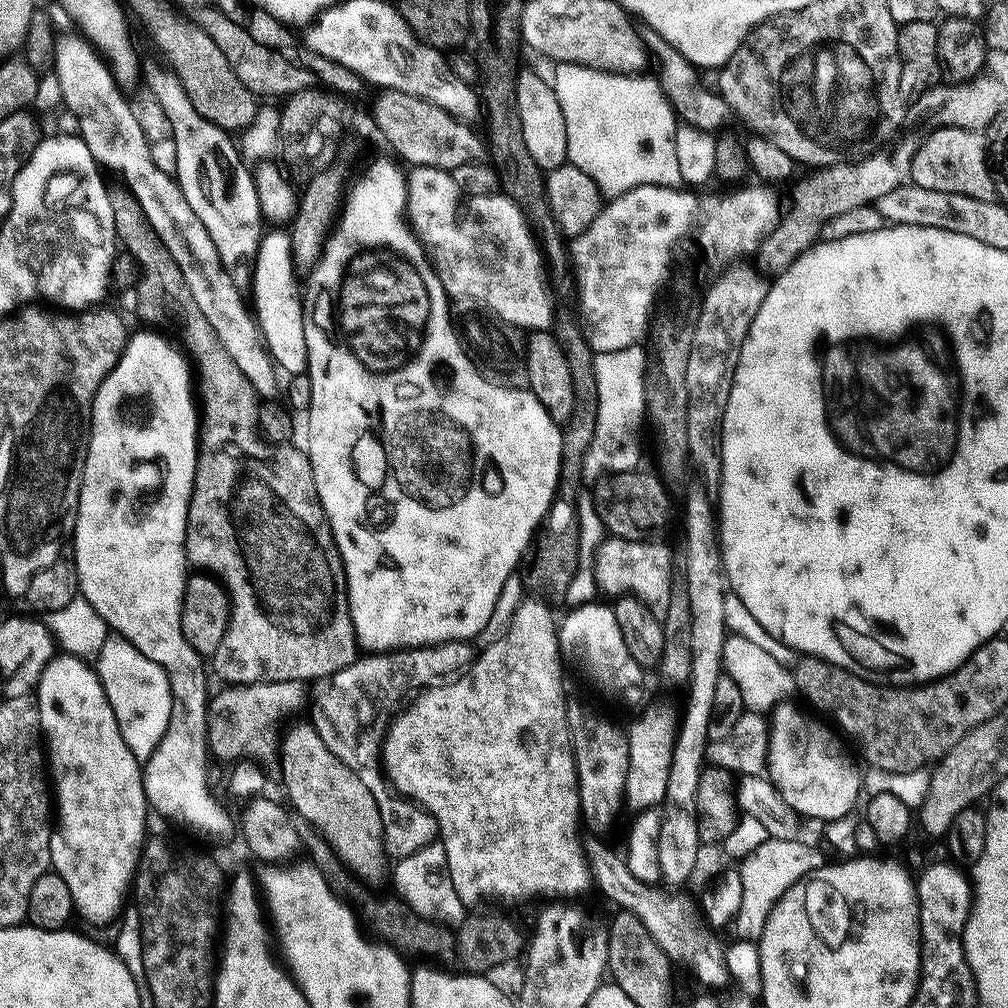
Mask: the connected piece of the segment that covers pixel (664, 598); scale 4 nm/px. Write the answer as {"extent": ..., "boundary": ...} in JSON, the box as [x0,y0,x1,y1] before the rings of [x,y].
{"extent":[594,538,672,617],"boundary":[[[605,538],[600,541],[596,550],[594,571],[596,573],[596,587],[613,598],[636,597],[645,604],[657,617],[663,617],[670,606],[672,597],[672,556],[664,544],[651,544],[651,539],[618,540]]]}

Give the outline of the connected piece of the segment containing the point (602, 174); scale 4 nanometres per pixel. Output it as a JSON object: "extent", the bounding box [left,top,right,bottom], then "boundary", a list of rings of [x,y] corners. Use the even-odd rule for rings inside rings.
{"extent":[550,63,681,197],"boundary":[[[557,63],[556,77],[551,77],[550,83],[556,89],[556,97],[562,106],[562,118],[566,118],[566,142],[568,143],[567,163],[572,164],[582,174],[589,176],[596,183],[597,188],[605,197],[621,196],[622,193],[637,188],[643,184],[657,184],[663,188],[676,188],[681,183],[680,170],[678,168],[678,150],[676,149],[676,129],[678,117],[672,103],[666,98],[666,94],[660,89],[659,79],[648,77],[648,74],[621,74],[619,72],[600,72],[597,68],[587,68],[581,64]]]}

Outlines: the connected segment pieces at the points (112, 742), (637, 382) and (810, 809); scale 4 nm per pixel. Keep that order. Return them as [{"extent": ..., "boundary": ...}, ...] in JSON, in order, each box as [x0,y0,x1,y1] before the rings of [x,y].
[{"extent":[38,654,150,924],"boundary":[[[67,654],[53,655],[48,665],[44,668],[38,681],[38,707],[40,710],[40,731],[43,739],[46,741],[46,760],[50,765],[50,780],[54,785],[54,808],[58,813],[58,819],[55,821],[52,830],[52,841],[50,842],[50,854],[52,855],[52,868],[70,886],[70,898],[74,898],[74,906],[78,916],[84,920],[89,920],[92,924],[108,924],[112,919],[121,915],[125,907],[124,899],[129,899],[130,889],[134,884],[134,877],[138,871],[140,862],[140,849],[144,846],[148,828],[148,816],[150,809],[148,799],[144,793],[144,769],[142,762],[130,750],[126,744],[126,738],[122,738],[122,730],[118,726],[118,718],[106,696],[106,690],[100,677],[96,675],[96,669],[87,659],[79,656],[69,656]]]},{"extent":[581,346,646,484],"boundary":[[[633,346],[614,350],[613,352],[597,352],[594,356],[594,374],[598,382],[598,422],[594,430],[594,440],[590,450],[586,452],[586,461],[582,468],[581,481],[594,484],[605,472],[629,472],[639,467],[640,460],[640,423],[646,420],[646,352],[643,347]]]},{"extent":[767,703,862,822],"boundary":[[[792,703],[777,704],[770,713],[767,779],[772,781],[782,798],[786,798],[786,802],[801,817],[808,819],[809,816],[810,819],[822,820],[821,822],[840,819],[856,808],[856,799],[862,796],[862,768],[852,761],[851,754],[844,749],[845,741],[835,731],[832,733],[822,721],[807,716],[798,705]]]}]

